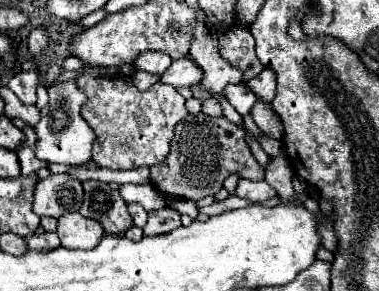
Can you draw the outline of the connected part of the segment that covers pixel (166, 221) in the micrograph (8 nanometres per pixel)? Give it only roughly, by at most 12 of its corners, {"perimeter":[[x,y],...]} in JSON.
{"perimeter":[[172,206],[148,212],[144,234],[166,234],[180,226]]}

